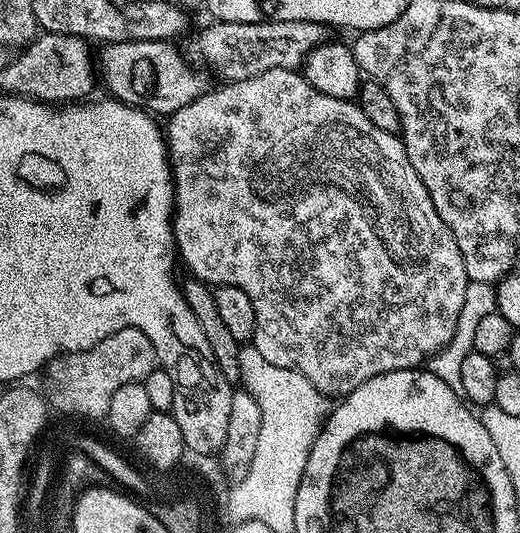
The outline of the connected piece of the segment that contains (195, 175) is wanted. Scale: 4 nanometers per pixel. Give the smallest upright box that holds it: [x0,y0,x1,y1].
[166,68,469,400]

